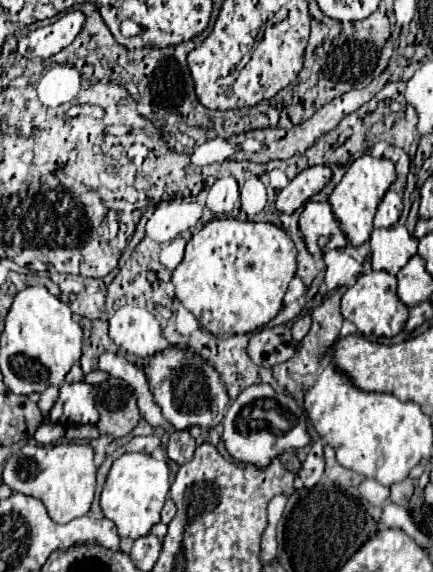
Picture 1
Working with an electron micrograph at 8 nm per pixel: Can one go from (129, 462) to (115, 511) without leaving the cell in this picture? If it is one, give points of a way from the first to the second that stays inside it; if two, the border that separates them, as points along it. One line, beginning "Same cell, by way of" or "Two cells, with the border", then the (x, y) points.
Same cell, by way of (122, 501), (117, 513)

